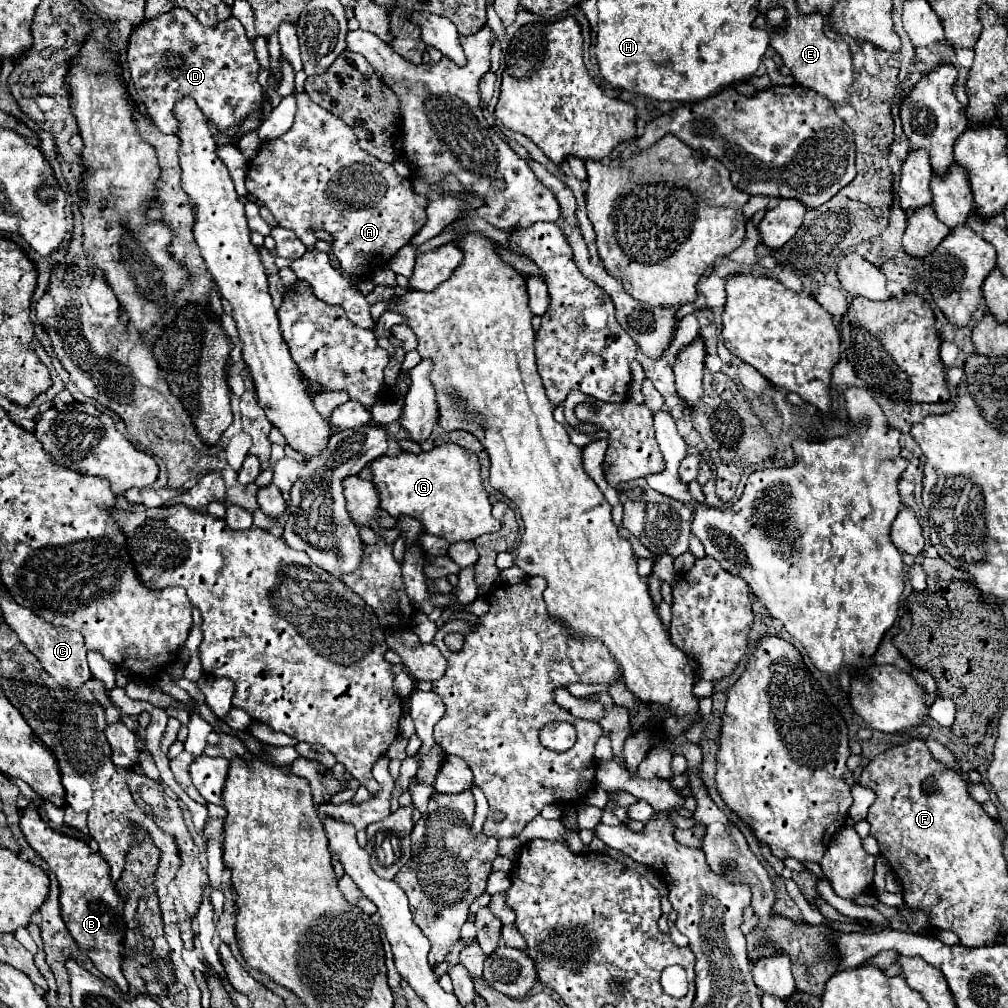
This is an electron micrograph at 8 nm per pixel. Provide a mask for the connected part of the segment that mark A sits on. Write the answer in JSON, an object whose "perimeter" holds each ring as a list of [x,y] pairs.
{"perimeter":[[[295,93],[295,97],[297,113],[293,127],[275,141],[261,143],[257,157],[249,165],[245,187],[273,213],[281,227],[295,231],[305,247],[311,247],[313,233],[323,229],[335,239],[333,255],[339,259],[343,271],[369,277],[371,271],[383,267],[425,225],[425,203],[413,193],[409,179],[395,173],[393,165],[363,153],[353,129],[341,117],[315,105],[307,93]]]}

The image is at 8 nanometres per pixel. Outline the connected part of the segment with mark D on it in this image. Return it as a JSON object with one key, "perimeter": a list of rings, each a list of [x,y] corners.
{"perimeter":[[[173,7],[133,31],[127,63],[133,87],[139,91],[139,101],[163,133],[179,133],[173,107],[183,97],[193,97],[203,115],[221,133],[239,127],[249,115],[261,111],[263,87],[257,81],[259,61],[243,25],[235,17],[219,21],[215,27],[203,27],[187,9]]]}

